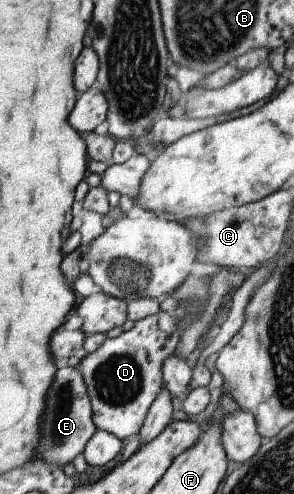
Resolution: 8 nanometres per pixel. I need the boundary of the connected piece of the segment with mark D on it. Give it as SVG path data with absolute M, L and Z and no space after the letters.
M161 312L157 315L136 322L136 326L128 332L121 333L117 338L109 338L103 342L99 350L88 354L79 364L82 376L88 387L94 409L96 427L115 434L119 439L140 433L144 426L153 402L164 389L164 362L174 353L178 343L177 314Z

